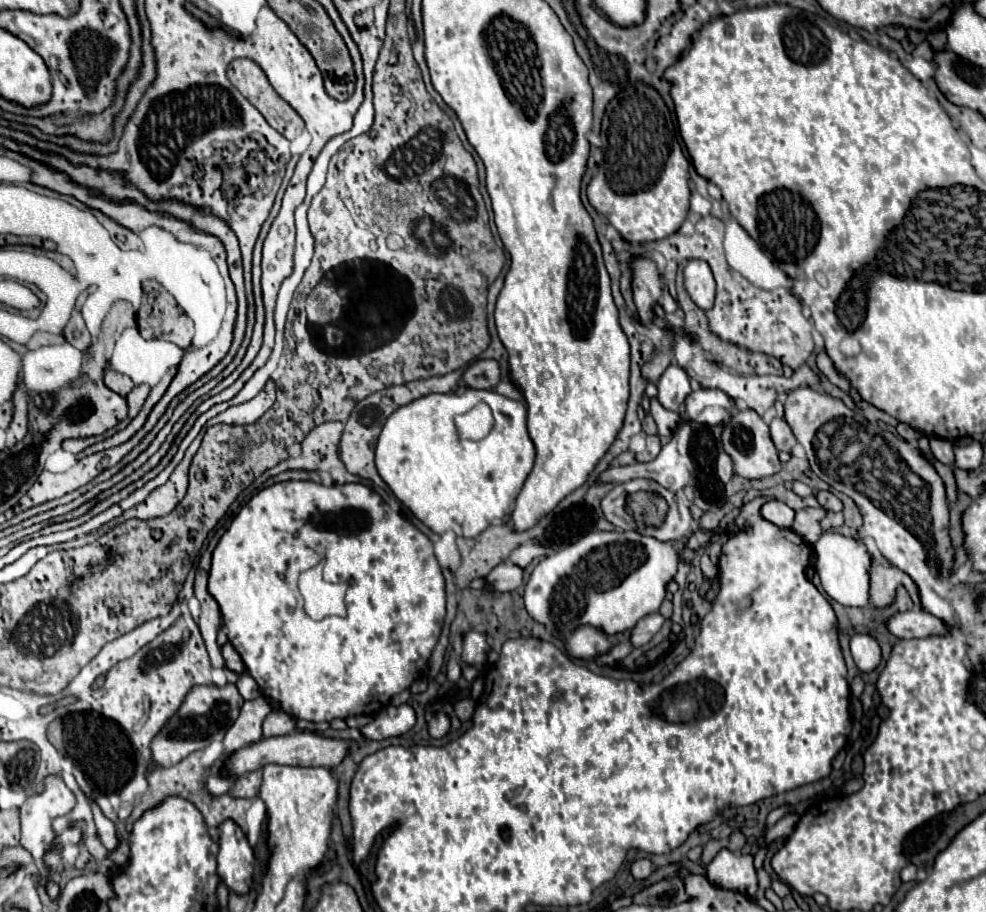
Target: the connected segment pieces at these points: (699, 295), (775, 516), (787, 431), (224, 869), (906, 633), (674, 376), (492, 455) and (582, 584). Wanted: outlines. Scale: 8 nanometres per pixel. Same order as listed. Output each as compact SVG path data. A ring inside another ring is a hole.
M691 259L685 267L685 289L693 303L703 311L713 307L715 301L715 279L711 267L705 261Z
M767 501L763 505L761 513L763 513L763 517L767 517L771 523L775 523L779 527L791 527L791 523L795 519L795 511L781 501Z
M775 417L769 423L769 427L771 427L771 439L773 439L775 447L779 451L787 451L789 453L797 441L795 441L795 435L791 433L791 427L787 425L787 421L781 419L781 417Z
M225 821L219 829L219 853L217 875L237 895L245 895L251 889L255 871L255 855L247 843L245 833L233 821Z
M911 609L905 613L895 615L887 621L887 627L899 639L913 639L913 637L931 637L931 635L947 635L949 627L943 619L937 619L921 609Z
M669 365L667 371L659 377L657 389L659 389L657 399L661 401L661 405L665 409L679 411L683 407L687 393L691 393L687 371L679 365Z
M467 389L467 391L463 391L463 393L431 393L431 395L419 397L419 399L411 401L411 403L407 403L407 405L403 405L403 407L399 407L399 409L395 409L395 411L389 415L389 419L385 421L385 425L383 425L383 429L381 429L377 447L375 447L375 465L377 465L377 471L379 471L381 479L389 485L389 489L395 493L395 497L397 497L405 507L409 507L409 509L413 511L413 515L415 515L421 523L425 523L433 533L443 535L447 529L453 529L459 537L477 537L477 535L483 533L493 521L499 521L499 519L503 519L503 517L509 513L509 509L513 507L513 503L515 503L515 499L517 499L517 495L519 495L519 491L521 491L521 487L523 487L523 483L525 483L529 471L533 469L535 447L533 447L533 441L529 439L525 421L527 421L527 407L525 407L525 403L523 403L521 399L509 399L509 397L499 395L497 391L491 391L491 389ZM477 403L487 403L487 405L491 407L491 411L493 411L493 415L495 415L495 427L493 427L493 431L491 431L485 439L481 439L481 441L465 441L465 439L459 439L459 435L457 435L457 431L455 431L453 417L471 411Z
M591 531L537 563L523 593L527 613L547 629L563 631L563 635L575 631L581 625L597 627L607 635L623 633L645 615L659 611L667 595L667 583L675 577L681 563L681 547L697 551L699 547L709 545L709 539L711 535L703 531L689 533L683 541L659 541L637 531Z

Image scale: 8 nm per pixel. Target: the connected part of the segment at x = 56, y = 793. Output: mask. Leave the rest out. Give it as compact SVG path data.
M47 775L43 779L43 791L41 793L31 793L21 811L21 847L25 847L31 855L35 865L39 865L39 857L43 857L43 849L47 849L47 845L51 845L51 837L55 837L55 831L51 829L51 823L55 817L67 815L73 807L75 807L77 799L75 793L65 785L65 781L61 779L61 775Z

